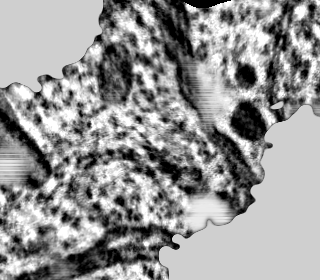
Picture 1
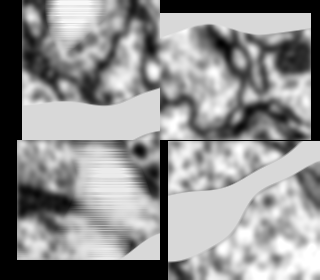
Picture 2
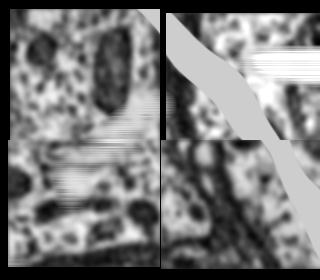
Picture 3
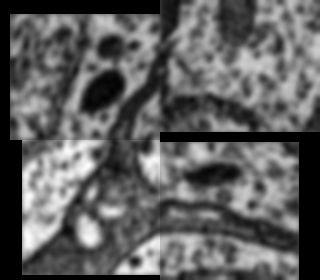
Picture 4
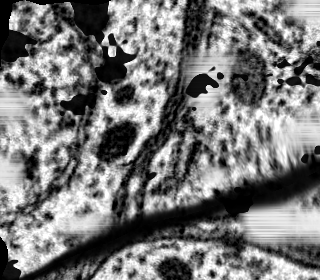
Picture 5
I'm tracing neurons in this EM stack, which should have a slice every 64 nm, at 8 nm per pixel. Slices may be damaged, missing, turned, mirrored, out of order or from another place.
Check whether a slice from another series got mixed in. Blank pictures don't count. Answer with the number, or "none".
2

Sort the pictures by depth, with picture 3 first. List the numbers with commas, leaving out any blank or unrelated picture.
3, 5, 4, 1

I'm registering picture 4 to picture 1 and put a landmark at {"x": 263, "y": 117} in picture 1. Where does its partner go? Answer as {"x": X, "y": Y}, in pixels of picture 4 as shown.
{"x": 87, "y": 87}

